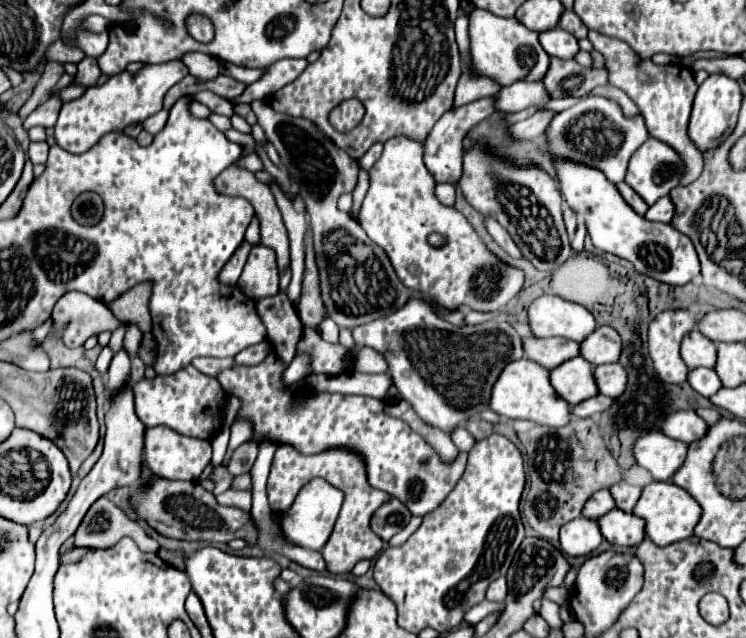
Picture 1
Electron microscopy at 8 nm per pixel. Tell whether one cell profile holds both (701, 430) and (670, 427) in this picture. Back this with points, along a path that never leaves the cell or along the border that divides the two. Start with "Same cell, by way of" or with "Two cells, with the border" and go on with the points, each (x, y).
Same cell, by way of (686, 419)

